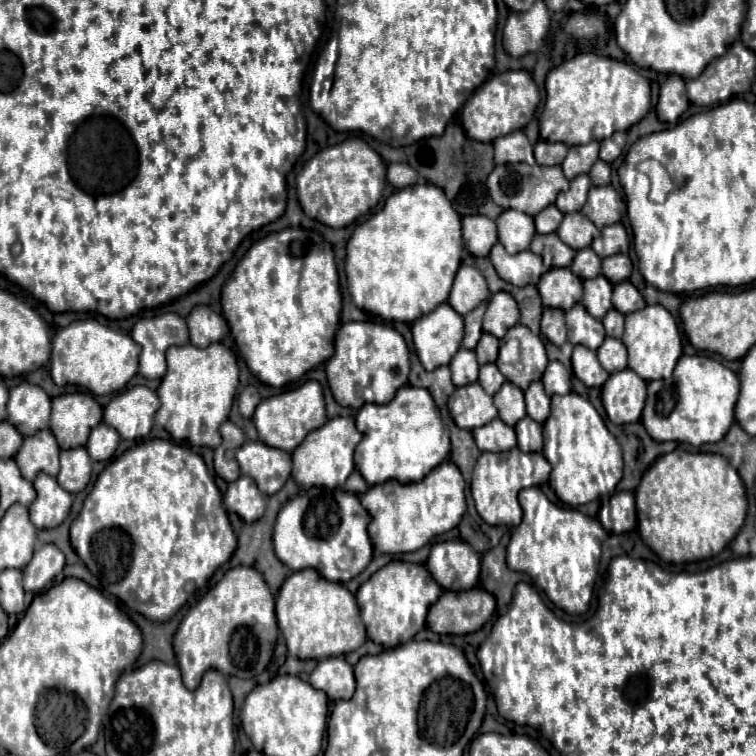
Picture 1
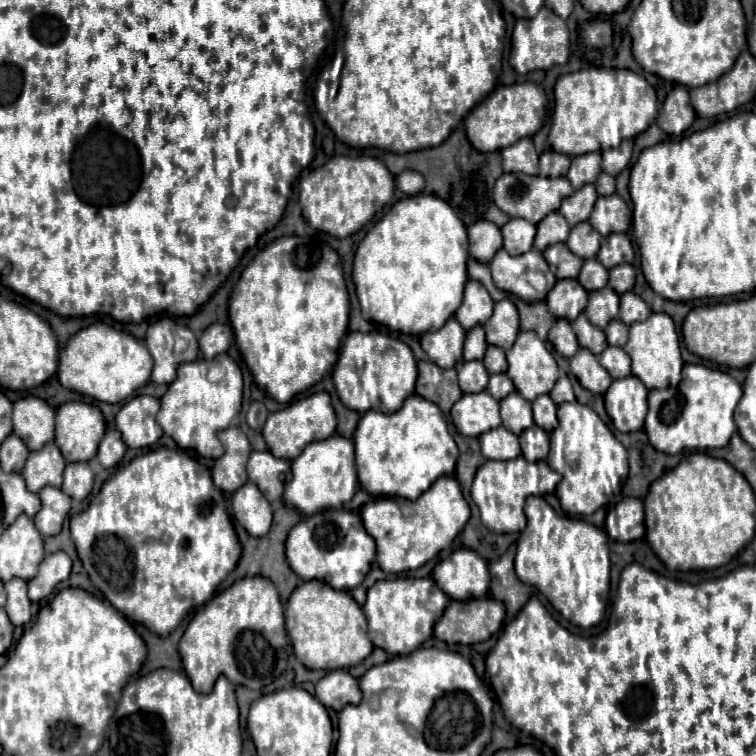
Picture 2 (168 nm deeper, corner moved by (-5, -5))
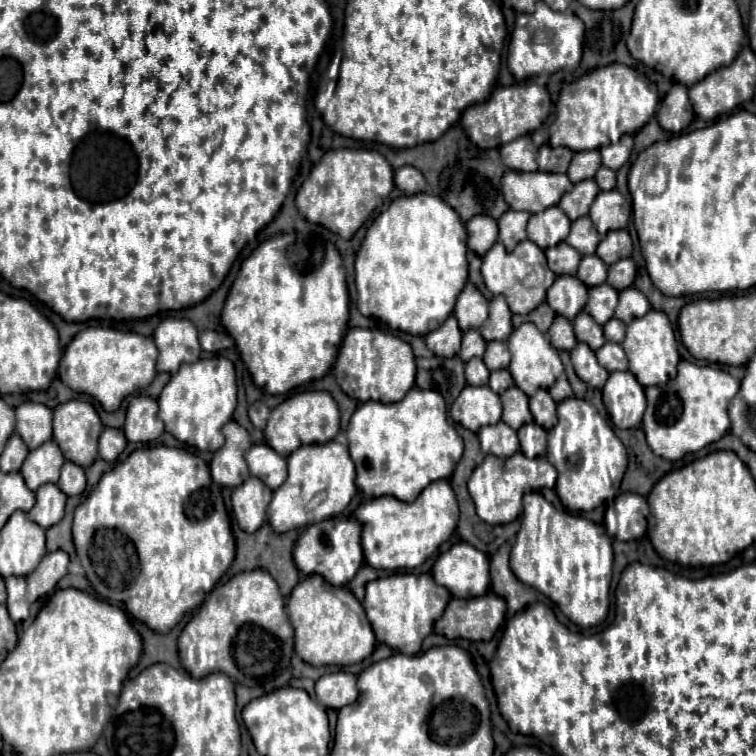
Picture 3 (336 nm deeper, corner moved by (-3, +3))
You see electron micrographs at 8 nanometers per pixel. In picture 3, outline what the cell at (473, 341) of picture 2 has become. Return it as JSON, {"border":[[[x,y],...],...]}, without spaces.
{"border":[[[478,330],[464,332],[464,336],[462,336],[462,350],[460,350],[460,358],[464,362],[468,362],[474,356],[482,356],[484,350],[486,350],[486,340],[478,334]]]}

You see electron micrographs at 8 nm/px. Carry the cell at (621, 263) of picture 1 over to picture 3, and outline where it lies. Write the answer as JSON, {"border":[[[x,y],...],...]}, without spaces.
{"border":[[[625,258],[608,266],[608,284],[616,290],[632,286],[637,275],[637,267],[632,258]]]}

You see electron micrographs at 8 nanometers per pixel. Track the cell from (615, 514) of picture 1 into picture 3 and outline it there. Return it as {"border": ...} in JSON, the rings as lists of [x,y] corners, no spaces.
{"border":[[[624,492],[609,505],[604,516],[607,535],[619,541],[642,538],[646,532],[648,502],[644,496],[634,492]]]}

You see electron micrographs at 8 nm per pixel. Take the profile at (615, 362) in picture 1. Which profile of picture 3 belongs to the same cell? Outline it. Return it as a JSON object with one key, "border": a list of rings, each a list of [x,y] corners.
{"border":[[[606,342],[602,348],[596,350],[596,358],[608,372],[628,370],[628,358],[626,358],[626,354],[624,354],[620,344]]]}

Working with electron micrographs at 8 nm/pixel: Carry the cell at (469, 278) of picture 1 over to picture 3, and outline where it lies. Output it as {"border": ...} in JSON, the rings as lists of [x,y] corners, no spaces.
{"border":[[[468,282],[460,292],[454,306],[454,316],[458,318],[462,330],[480,328],[488,318],[488,300],[472,282]]]}

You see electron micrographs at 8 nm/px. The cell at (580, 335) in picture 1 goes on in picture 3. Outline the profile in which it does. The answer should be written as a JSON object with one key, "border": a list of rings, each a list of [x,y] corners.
{"border":[[[584,310],[578,312],[578,316],[572,320],[572,324],[574,324],[578,342],[586,342],[592,350],[598,350],[606,342],[604,334],[602,334],[602,326],[594,324],[594,320],[590,320],[588,312],[584,312]]]}

